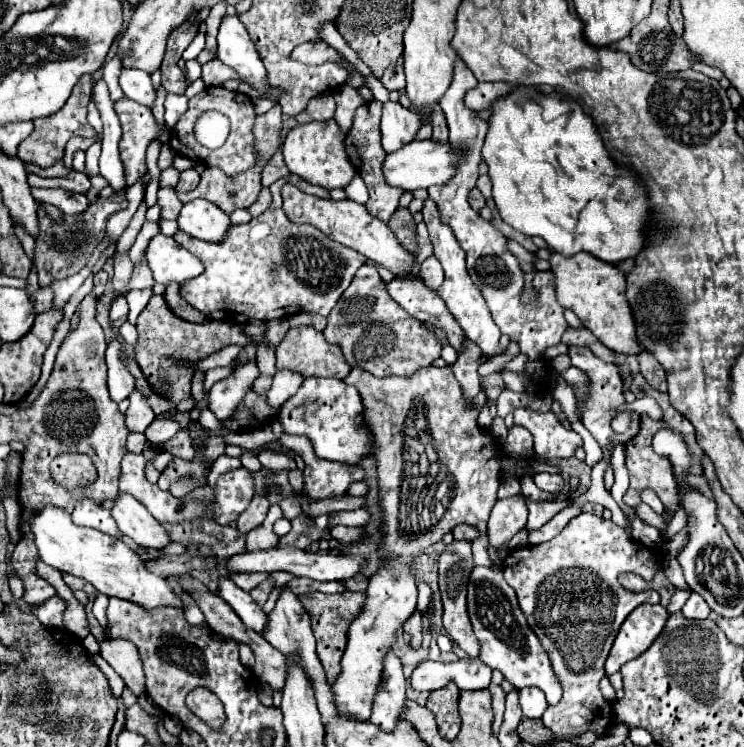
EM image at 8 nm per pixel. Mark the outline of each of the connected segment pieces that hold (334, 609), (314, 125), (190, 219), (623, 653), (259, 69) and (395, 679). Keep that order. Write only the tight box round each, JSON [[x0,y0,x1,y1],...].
[[299,591,365,685],[283,119,355,189],[179,199,231,241],[605,605,669,675],[217,15,269,99],[371,651,407,731]]

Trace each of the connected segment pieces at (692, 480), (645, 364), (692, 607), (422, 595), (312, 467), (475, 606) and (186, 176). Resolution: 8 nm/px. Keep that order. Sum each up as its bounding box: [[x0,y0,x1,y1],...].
[[685,475,714,499],[637,351,667,391],[681,593,711,619],[417,582,431,614],[279,435,363,499],[467,567,561,705],[175,169,199,193]]

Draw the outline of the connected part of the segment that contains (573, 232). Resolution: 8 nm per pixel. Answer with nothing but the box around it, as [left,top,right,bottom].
[481,87,649,263]

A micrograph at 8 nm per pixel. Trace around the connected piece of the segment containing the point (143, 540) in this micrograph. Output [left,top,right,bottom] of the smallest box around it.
[111,493,171,551]

